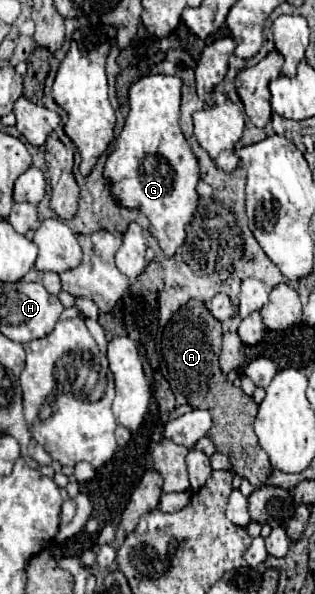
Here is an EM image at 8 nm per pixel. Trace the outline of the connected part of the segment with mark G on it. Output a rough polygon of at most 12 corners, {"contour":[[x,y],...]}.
{"contour":[[176,75],[130,87],[104,169],[168,257],[198,205]]}

